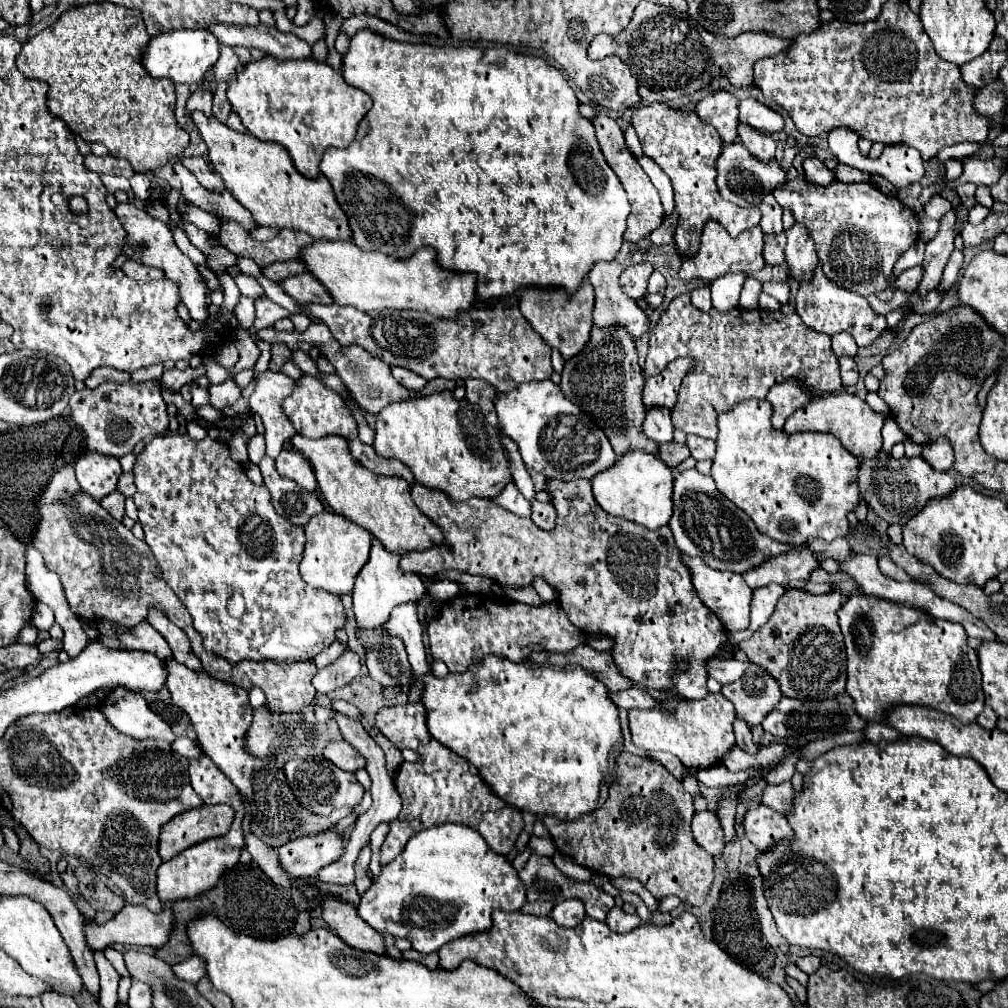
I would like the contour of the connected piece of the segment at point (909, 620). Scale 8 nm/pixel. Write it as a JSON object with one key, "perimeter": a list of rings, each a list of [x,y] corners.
{"perimeter":[[[853,595],[839,609],[839,625],[845,637],[847,654],[846,691],[853,697],[855,711],[865,721],[881,723],[895,705],[923,705],[957,717],[961,723],[975,723],[983,711],[985,697],[981,689],[981,673],[977,653],[967,647],[963,625],[951,621],[935,621],[919,609],[897,605],[869,595]]]}

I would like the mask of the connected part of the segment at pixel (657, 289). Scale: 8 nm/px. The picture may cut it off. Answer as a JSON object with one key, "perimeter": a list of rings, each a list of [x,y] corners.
{"perimeter":[[[655,269],[653,275],[649,277],[649,287],[647,287],[649,293],[665,293],[665,277]]]}

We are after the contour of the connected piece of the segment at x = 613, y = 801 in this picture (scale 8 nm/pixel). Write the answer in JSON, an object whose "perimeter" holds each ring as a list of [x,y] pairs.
{"perimeter":[[[623,751],[617,757],[609,799],[599,809],[575,821],[559,821],[547,815],[543,825],[557,853],[579,861],[593,873],[633,877],[655,899],[677,895],[689,905],[701,905],[711,887],[715,865],[713,857],[691,835],[693,813],[693,797],[661,763]]]}

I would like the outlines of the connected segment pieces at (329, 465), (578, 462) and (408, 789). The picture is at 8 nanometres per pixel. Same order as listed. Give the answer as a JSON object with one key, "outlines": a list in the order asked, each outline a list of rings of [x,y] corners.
{"outlines":[[[[293,435],[291,443],[313,465],[319,491],[333,511],[371,531],[389,553],[407,555],[411,551],[427,551],[445,543],[443,531],[413,503],[411,485],[401,477],[379,477],[359,465],[359,461],[351,457],[343,437],[329,435],[323,439],[307,439],[303,435]]],[[[551,381],[523,383],[519,389],[499,393],[499,397],[495,397],[495,411],[501,433],[517,443],[525,465],[543,473],[547,479],[591,479],[617,459],[605,433]]],[[[421,703],[383,707],[375,717],[375,725],[393,745],[399,749],[413,749],[423,757],[421,763],[403,763],[395,775],[403,809],[399,817],[391,821],[391,831],[381,847],[381,865],[393,861],[403,851],[409,837],[413,837],[417,831],[449,821],[463,823],[479,831],[479,835],[485,837],[489,847],[499,855],[507,855],[515,847],[515,841],[523,831],[521,813],[491,793],[471,763],[429,735],[425,725],[425,709]]]]}

